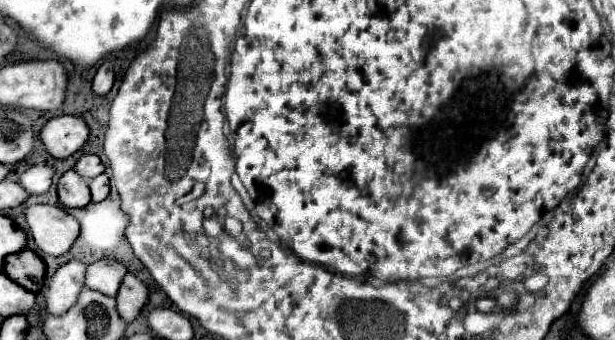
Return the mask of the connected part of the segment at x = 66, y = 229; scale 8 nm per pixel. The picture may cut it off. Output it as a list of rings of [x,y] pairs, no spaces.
[[[33,205],[27,207],[25,219],[37,247],[47,255],[63,255],[79,237],[79,221],[63,207]]]

